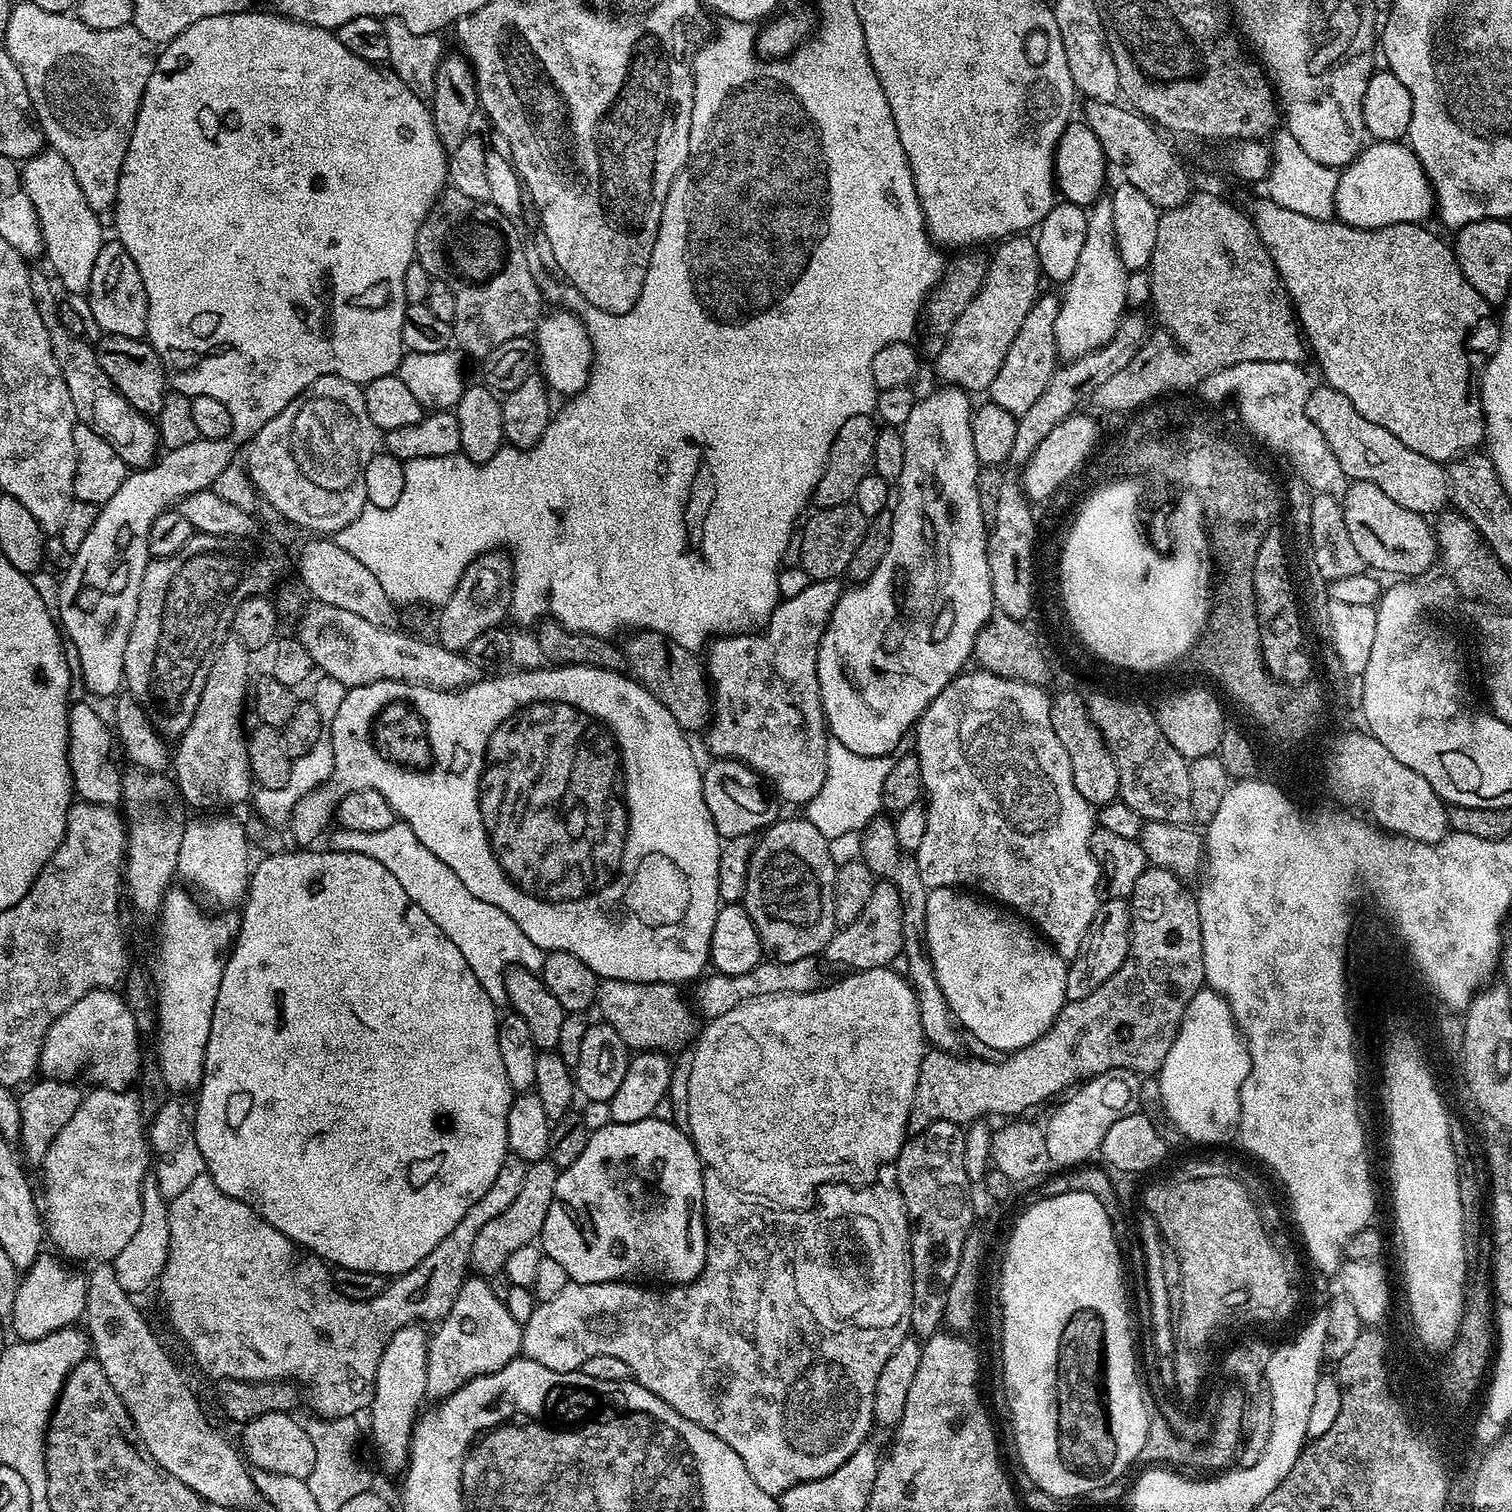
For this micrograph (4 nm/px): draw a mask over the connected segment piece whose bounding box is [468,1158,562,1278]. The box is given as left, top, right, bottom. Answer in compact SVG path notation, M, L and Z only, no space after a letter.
M545 1158L529 1163L526 1179L522 1182L520 1192L514 1197L514 1202L510 1202L510 1206L502 1210L498 1218L486 1222L486 1226L482 1226L478 1238L474 1241L468 1266L475 1275L489 1278L495 1272L502 1272L506 1266L506 1258L510 1258L514 1250L522 1250L522 1246L530 1246L539 1241L542 1226L549 1224L551 1216L548 1215L551 1212L553 1215L554 1201L557 1199L561 1180L561 1173L551 1160Z

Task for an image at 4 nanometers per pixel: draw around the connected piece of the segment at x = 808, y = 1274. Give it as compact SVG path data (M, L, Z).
M711 1170L705 1171L704 1221L706 1222L706 1230L708 1231L708 1253L706 1254L706 1262L704 1263L704 1269L700 1277L692 1284L677 1284L675 1286L664 1287L644 1286L648 1288L639 1288L639 1283L636 1282L621 1282L619 1280L598 1282L597 1284L574 1284L569 1282L566 1286L562 1286L561 1292L554 1298L539 1301L527 1313L528 1321L526 1319L523 1321L522 1327L524 1333L522 1334L522 1342L520 1343L523 1355L527 1359L538 1362L550 1370L558 1370L559 1372L574 1372L579 1370L582 1362L586 1362L586 1358L594 1358L594 1354L610 1354L613 1358L619 1358L621 1362L626 1362L626 1366L630 1366L632 1376L637 1384L642 1385L646 1390L650 1390L658 1398L662 1398L662 1402L666 1402L674 1410L678 1410L678 1414L682 1414L682 1418L690 1418L690 1422L694 1422L698 1426L710 1430L710 1434L722 1438L722 1442L726 1442L726 1446L730 1446L730 1450L734 1450L734 1454L738 1454L738 1458L742 1458L742 1462L746 1462L746 1470L750 1470L750 1478L754 1478L754 1482L758 1482L758 1486L762 1490L766 1490L766 1494L779 1498L783 1492L790 1490L794 1486L798 1486L802 1482L814 1482L818 1478L826 1478L826 1474L834 1474L834 1470L838 1470L838 1466L845 1464L850 1458L850 1454L854 1454L854 1450L858 1450L858 1446L869 1439L868 1431L874 1428L874 1402L876 1401L878 1374L882 1374L882 1366L886 1366L887 1360L890 1359L890 1354L894 1354L894 1350L898 1350L898 1346L902 1346L902 1342L909 1339L912 1332L912 1323L910 1322L910 1302L912 1301L912 1251L910 1250L910 1234L912 1233L912 1225L906 1214L906 1206L904 1205L904 1199L899 1188L895 1186L887 1188L886 1185L880 1183L873 1182L863 1186L853 1186L839 1182L823 1184L818 1193L818 1203L815 1206L807 1210L789 1210L787 1208L769 1206L764 1202L757 1202L755 1199L749 1198L744 1193L730 1187L722 1178L722 1174Z

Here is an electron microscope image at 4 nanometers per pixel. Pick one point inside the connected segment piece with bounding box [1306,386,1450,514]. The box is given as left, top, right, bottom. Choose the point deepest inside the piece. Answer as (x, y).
(1366, 452)

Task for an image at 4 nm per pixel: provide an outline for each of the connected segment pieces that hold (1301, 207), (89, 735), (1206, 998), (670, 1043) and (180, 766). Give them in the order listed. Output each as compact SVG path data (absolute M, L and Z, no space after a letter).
M1286 130L1277 131L1271 140L1272 167L1268 169L1266 177L1267 199L1278 202L1278 206L1286 206L1286 210L1294 210L1310 218L1333 219L1336 210L1334 194L1338 190L1340 172L1330 166L1322 166L1322 162L1314 162L1314 158L1310 158L1310 154L1306 154L1306 150L1294 142L1294 134Z
M73 701L68 709L68 756L73 791L85 803L117 805L123 799L123 777L114 758L116 739L111 728L88 702Z
M1205 986L1194 994L1180 1023L1174 1046L1162 1062L1160 1100L1172 1124L1199 1146L1221 1144L1233 1133L1240 1111L1240 1087L1250 1074L1250 1054L1224 997Z
M600 980L598 1009L603 1023L618 1030L618 1038L629 1050L658 1052L668 1048L680 1048L691 1041L698 1032L697 1013L693 1005L684 1001L679 987L674 984L647 984L625 980Z
M236 636L223 640L215 655L199 696L198 707L190 726L179 737L179 746L172 756L174 782L183 798L196 810L224 810L251 797L254 781L249 770L248 742L242 730L242 712L246 694L250 692L250 650Z

